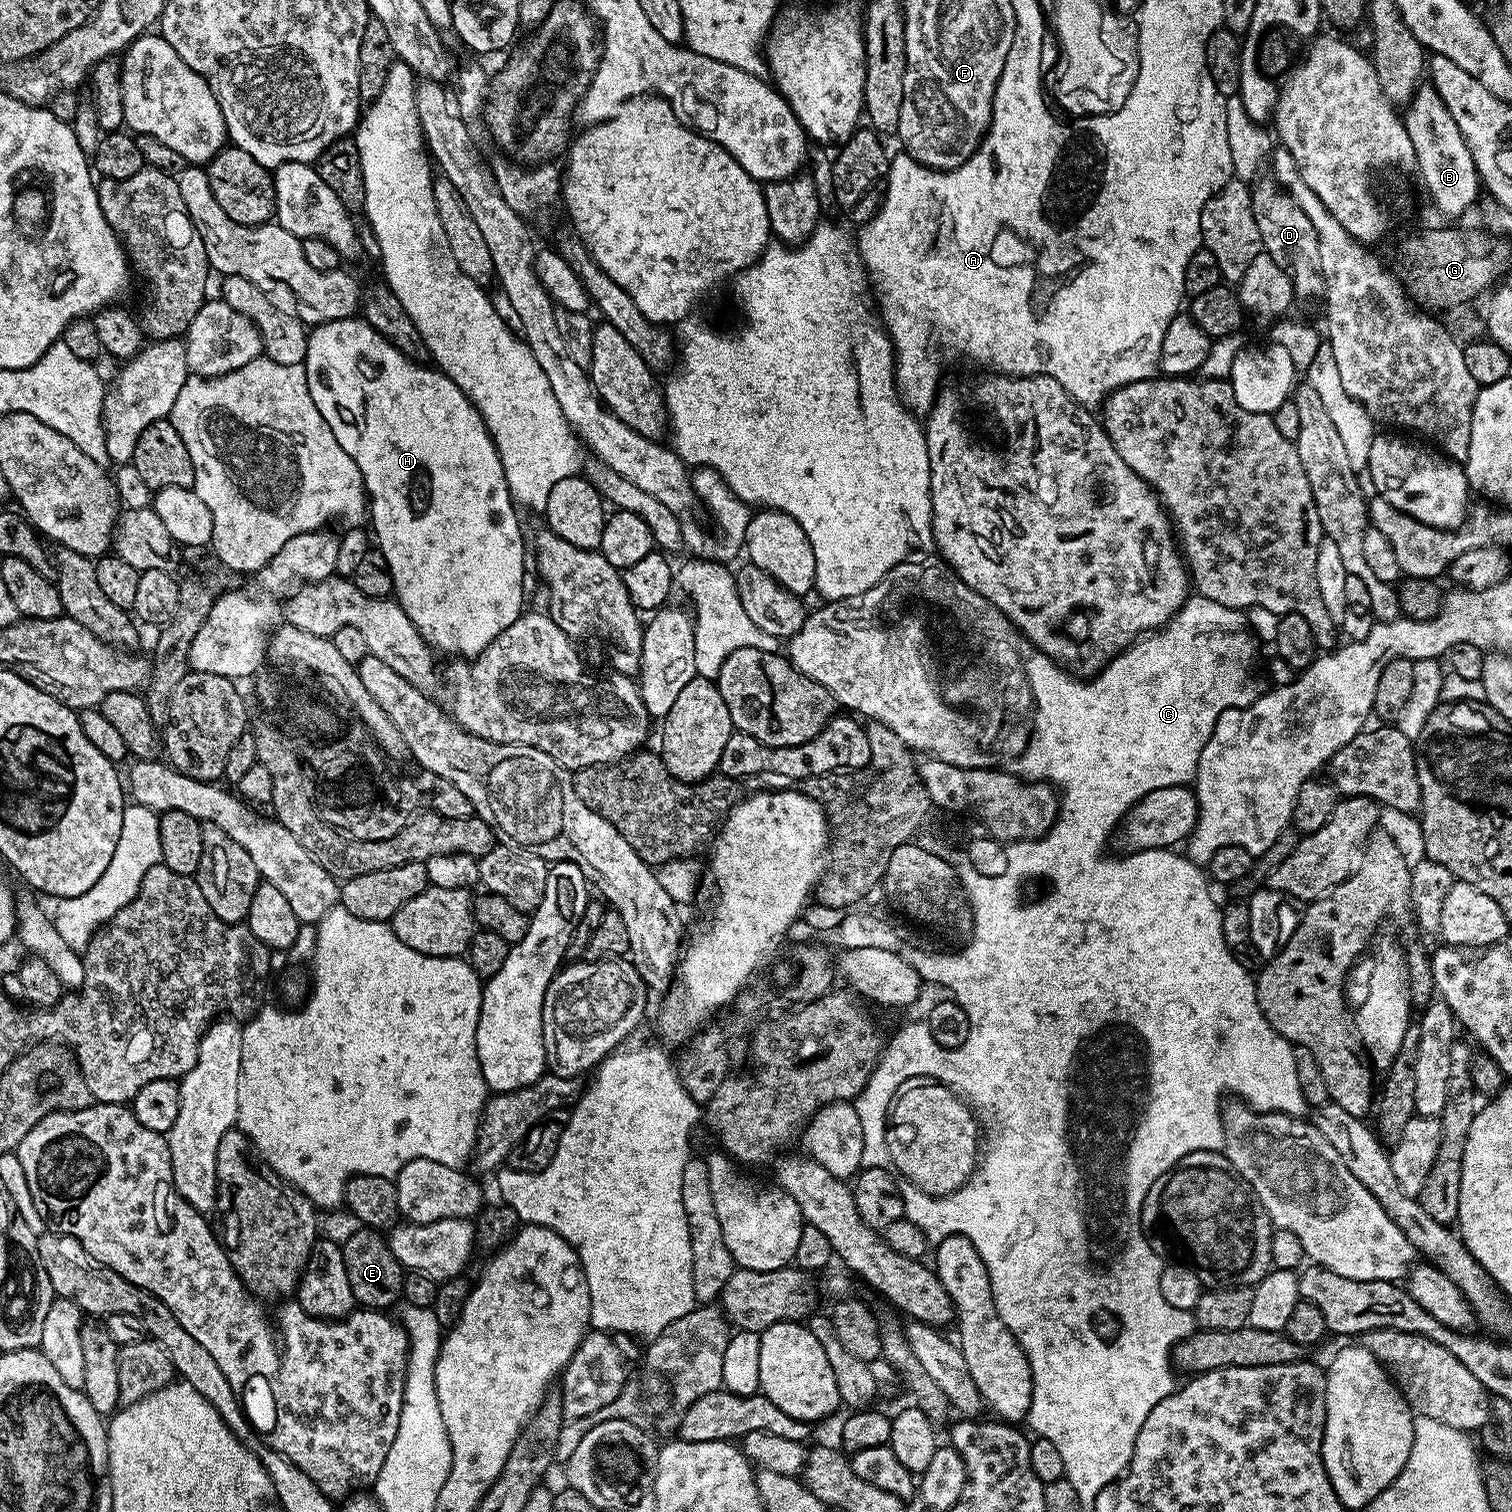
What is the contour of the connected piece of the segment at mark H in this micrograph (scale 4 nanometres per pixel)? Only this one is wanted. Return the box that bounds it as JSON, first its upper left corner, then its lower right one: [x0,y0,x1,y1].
[303,315,526,658]

